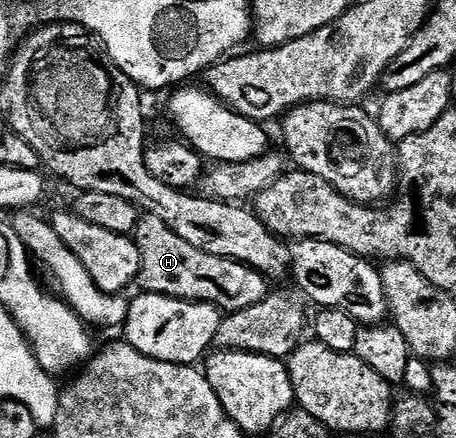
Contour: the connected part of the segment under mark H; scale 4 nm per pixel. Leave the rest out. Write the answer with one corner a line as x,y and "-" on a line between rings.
141,215
136,224
134,239
140,251
139,283
145,292
157,292
163,296
173,296
179,300
197,300
203,304
213,304
225,313
237,312
246,306
254,306
269,295
269,281
238,260
225,256
206,254
198,246
190,246
183,238
178,238
162,218

